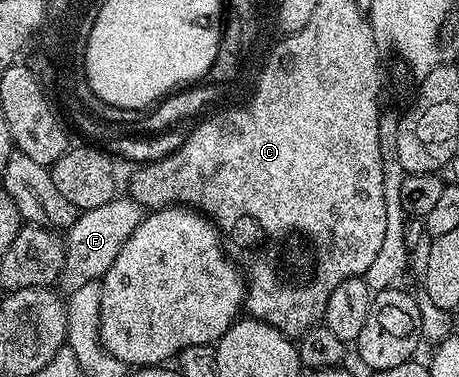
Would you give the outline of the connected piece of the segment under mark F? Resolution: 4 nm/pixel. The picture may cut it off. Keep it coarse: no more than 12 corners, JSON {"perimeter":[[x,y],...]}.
{"perimeter":[[117,196],[77,213],[58,279],[97,281],[130,240],[142,207]]}

